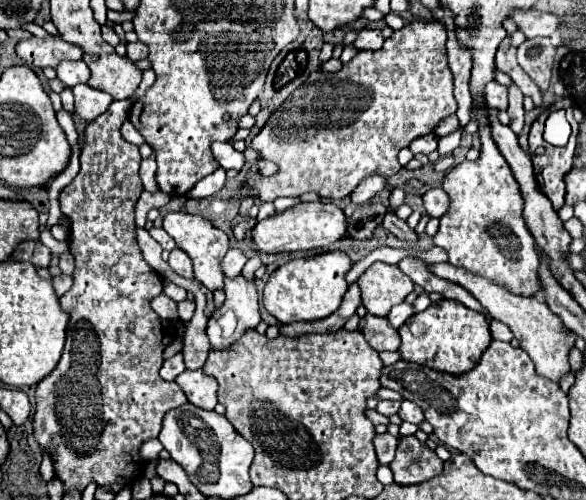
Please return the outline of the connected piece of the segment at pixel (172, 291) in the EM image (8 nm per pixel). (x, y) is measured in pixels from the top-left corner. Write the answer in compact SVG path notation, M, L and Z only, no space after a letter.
M169 281L163 282L163 293L174 301L176 301L177 303L187 298L187 291L185 289Z

